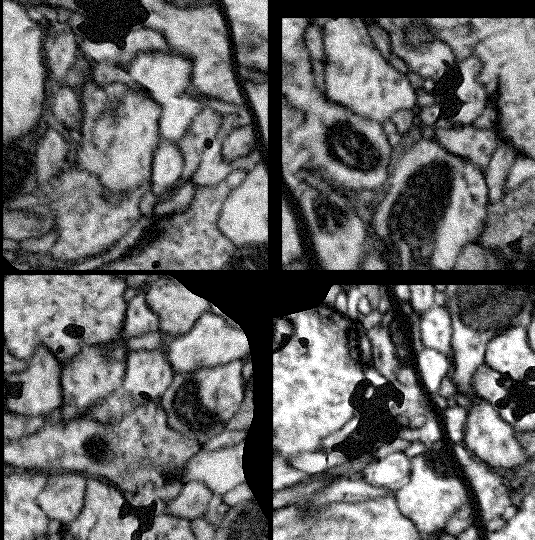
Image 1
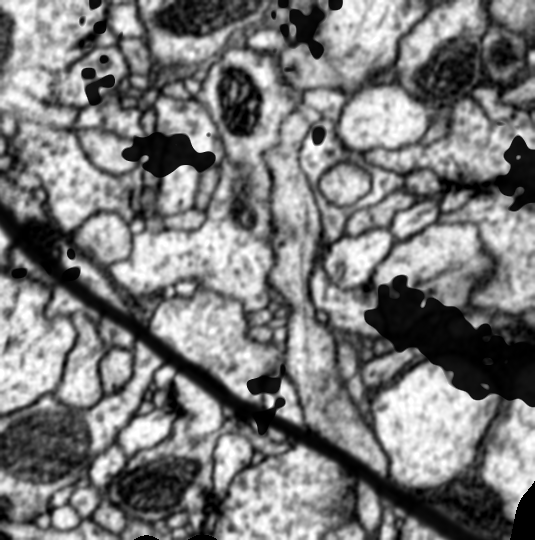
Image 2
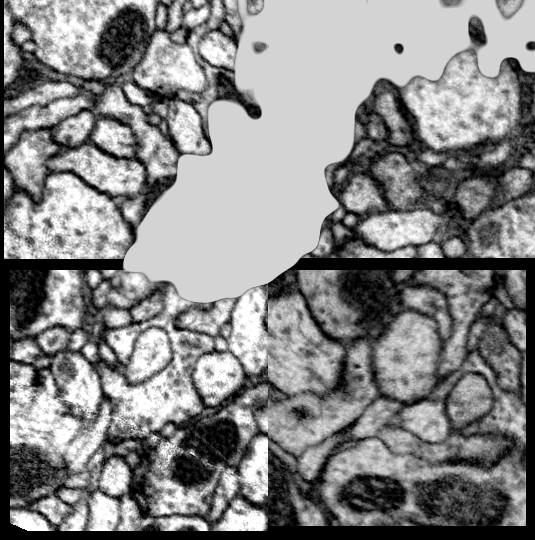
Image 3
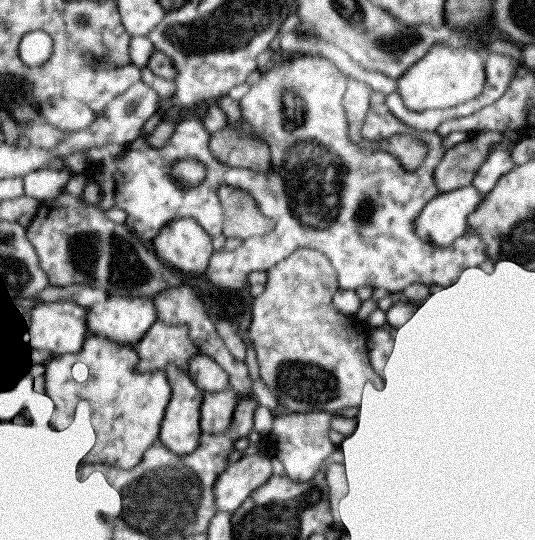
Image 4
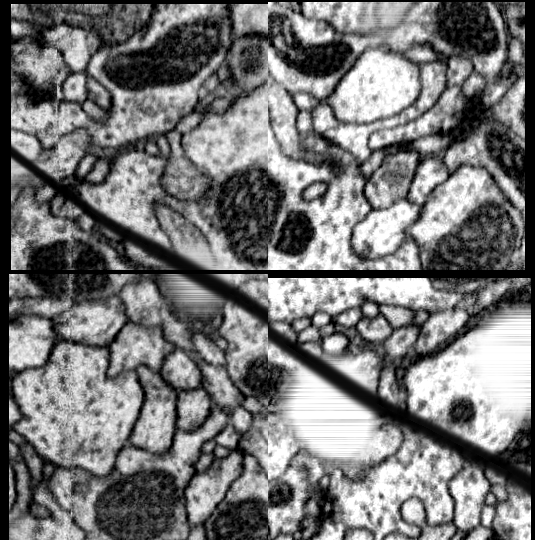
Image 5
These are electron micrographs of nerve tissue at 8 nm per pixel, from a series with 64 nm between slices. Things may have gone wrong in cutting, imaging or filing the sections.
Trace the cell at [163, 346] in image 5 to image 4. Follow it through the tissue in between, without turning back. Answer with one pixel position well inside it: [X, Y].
[162, 344]

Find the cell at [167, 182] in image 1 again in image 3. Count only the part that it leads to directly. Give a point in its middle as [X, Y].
[514, 321]

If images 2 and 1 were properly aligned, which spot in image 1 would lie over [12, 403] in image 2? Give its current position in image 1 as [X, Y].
[15, 279]

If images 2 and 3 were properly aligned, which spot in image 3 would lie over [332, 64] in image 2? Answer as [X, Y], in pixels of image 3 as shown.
[343, 410]

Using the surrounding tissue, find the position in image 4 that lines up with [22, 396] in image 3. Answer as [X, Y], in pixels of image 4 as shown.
[99, 63]

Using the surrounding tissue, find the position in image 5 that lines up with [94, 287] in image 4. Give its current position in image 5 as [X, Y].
[59, 300]

